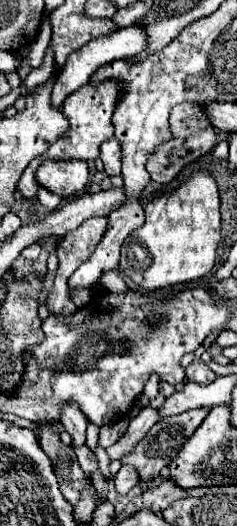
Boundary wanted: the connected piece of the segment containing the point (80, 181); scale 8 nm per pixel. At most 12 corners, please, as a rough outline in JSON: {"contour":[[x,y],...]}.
{"contour":[[43,162],[35,180],[69,198],[89,182],[87,162]]}

